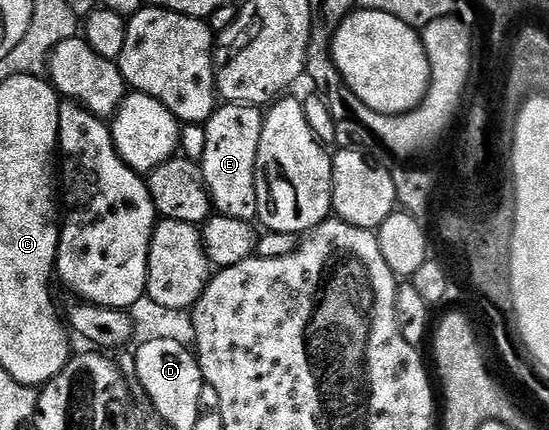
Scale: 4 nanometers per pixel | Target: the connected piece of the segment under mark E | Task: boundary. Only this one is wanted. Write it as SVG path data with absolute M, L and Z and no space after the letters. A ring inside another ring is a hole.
M226 102L215 107L209 120L205 121L206 141L200 167L210 203L217 215L247 222L253 221L258 215L254 171L263 115L263 109L253 104Z

